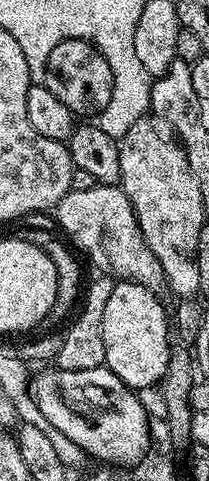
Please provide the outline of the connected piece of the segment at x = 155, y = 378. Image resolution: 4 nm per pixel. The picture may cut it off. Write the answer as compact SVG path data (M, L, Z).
M120 280L115 283L110 292L110 300L106 300L106 312L102 312L102 344L106 348L104 365L118 380L122 380L134 391L147 386L155 386L164 380L168 372L168 338L170 342L170 314L160 303L161 295L149 286L137 282Z

